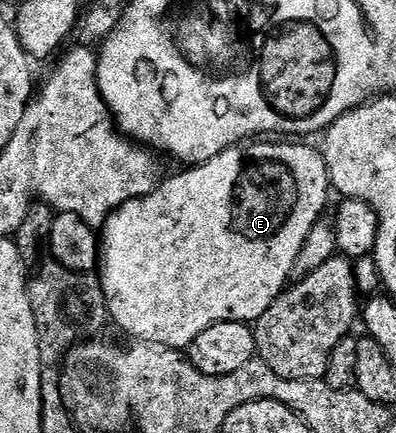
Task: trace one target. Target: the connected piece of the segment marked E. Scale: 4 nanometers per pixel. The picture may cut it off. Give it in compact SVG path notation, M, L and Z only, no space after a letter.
M255 141L250 145L240 145L237 147L230 147L225 153L221 153L217 157L213 157L208 163L200 163L192 166L190 169L183 169L180 175L175 175L164 178L160 182L159 186L155 188L153 193L149 193L145 197L140 199L134 199L128 203L122 203L120 207L114 211L110 217L108 217L106 223L101 228L101 282L103 284L103 292L107 298L107 309L110 318L113 323L116 323L125 334L131 335L132 340L142 341L145 343L159 343L165 349L186 349L190 347L191 342L197 337L197 333L205 333L205 329L209 329L209 325L217 325L221 321L237 321L238 323L245 323L248 325L254 324L257 319L261 317L263 313L271 305L280 294L282 294L285 288L288 286L291 279L291 270L293 265L297 261L297 253L301 253L301 249L305 245L305 237L309 237L309 229L313 229L313 225L319 220L324 218L325 212L323 211L327 207L327 194L332 194L333 188L331 185L331 179L327 176L327 166L323 160L322 154L318 150L315 151L311 147L306 147L306 142L303 141Z

